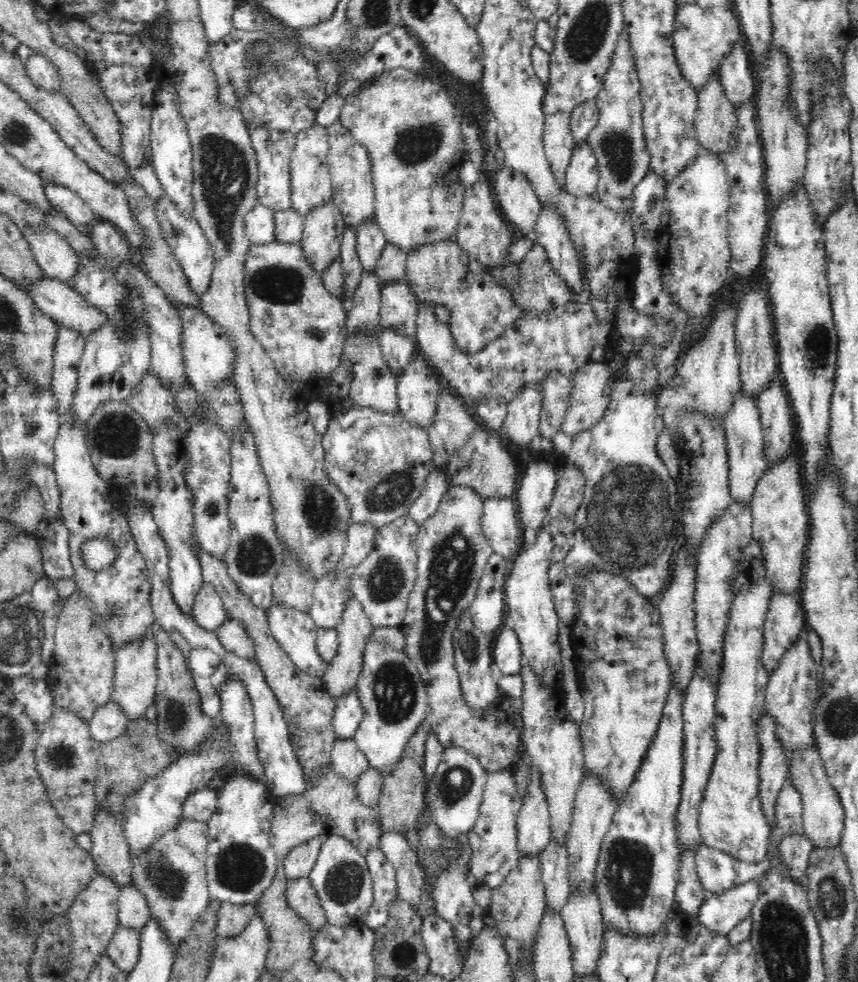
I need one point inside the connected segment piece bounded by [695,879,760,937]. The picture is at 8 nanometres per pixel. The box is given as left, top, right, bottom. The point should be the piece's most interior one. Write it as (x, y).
(720, 912)

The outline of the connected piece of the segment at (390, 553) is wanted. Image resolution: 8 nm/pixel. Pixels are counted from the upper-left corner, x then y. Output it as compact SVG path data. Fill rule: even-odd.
M409 514L377 529L374 547L358 567L352 569L353 596L363 606L373 628L400 626L417 580L417 534L420 526Z

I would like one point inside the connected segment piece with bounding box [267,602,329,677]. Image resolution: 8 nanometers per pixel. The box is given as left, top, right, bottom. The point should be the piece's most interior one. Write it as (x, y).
(295, 631)

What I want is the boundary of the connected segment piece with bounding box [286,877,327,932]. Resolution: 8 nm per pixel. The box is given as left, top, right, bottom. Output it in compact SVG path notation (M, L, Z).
M309 877L287 881L286 896L290 907L310 925L313 931L327 922L317 894L312 888Z

